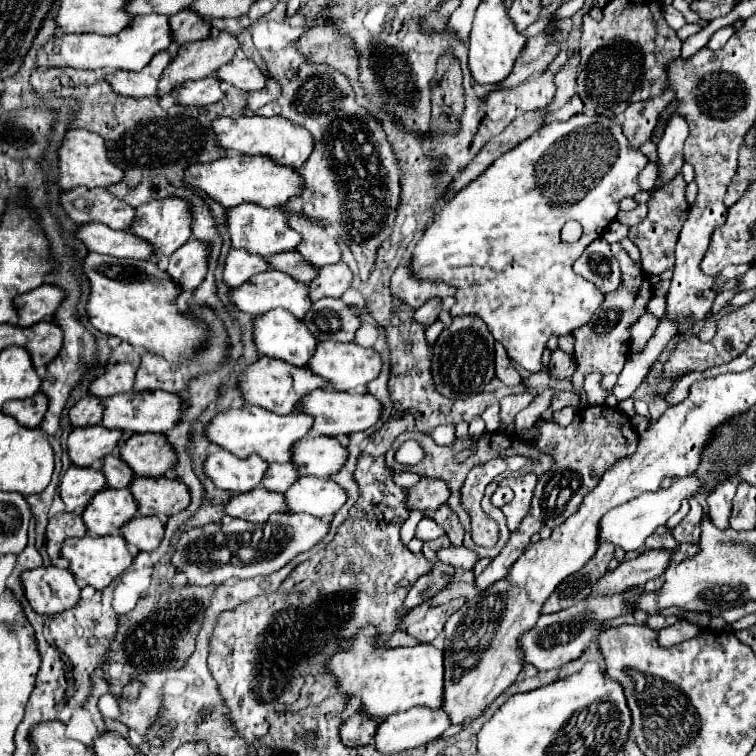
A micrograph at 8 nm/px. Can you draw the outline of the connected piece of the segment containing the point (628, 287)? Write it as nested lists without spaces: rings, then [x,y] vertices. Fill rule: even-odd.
[[[620,242],[612,244],[612,252],[620,264],[622,270],[622,282],[620,286],[610,292],[604,300],[604,304],[600,306],[600,310],[596,310],[596,314],[592,316],[592,320],[580,328],[576,328],[572,332],[574,336],[574,358],[576,358],[576,372],[572,374],[572,386],[574,388],[582,388],[584,386],[584,378],[590,372],[598,372],[602,376],[606,374],[620,374],[628,354],[630,354],[630,328],[632,324],[636,324],[636,320],[646,314],[646,304],[652,298],[652,284],[650,278],[642,272],[642,266],[636,266],[628,252],[620,246]]]

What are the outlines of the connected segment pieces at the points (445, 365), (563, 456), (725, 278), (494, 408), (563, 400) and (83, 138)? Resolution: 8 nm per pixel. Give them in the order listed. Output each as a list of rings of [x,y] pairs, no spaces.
[[[460,316],[442,330],[432,346],[432,378],[436,390],[446,398],[468,398],[486,388],[494,374],[494,336],[476,316]]]
[[[606,404],[578,410],[574,422],[566,428],[556,426],[552,420],[538,420],[536,426],[540,430],[540,440],[536,440],[538,450],[550,454],[556,460],[556,464],[548,474],[538,478],[530,514],[522,520],[520,528],[512,532],[504,550],[490,562],[490,566],[480,576],[476,576],[476,590],[486,590],[494,582],[502,580],[510,572],[512,564],[524,554],[526,546],[530,544],[530,538],[538,534],[542,526],[556,528],[566,518],[570,518],[580,508],[584,496],[594,490],[596,480],[602,480],[604,472],[610,470],[618,460],[634,454],[638,444],[638,434],[632,428],[630,418],[622,414],[618,408],[610,408]]]
[[[751,264],[728,265],[716,277],[716,284],[727,284],[729,281],[739,280],[750,268]]]
[[[492,404],[490,408],[486,408],[486,412],[482,414],[482,418],[484,418],[484,422],[486,422],[486,430],[488,430],[488,432],[496,432],[496,430],[500,428],[500,424],[502,424],[498,404]]]
[[[556,392],[554,396],[552,396],[552,402],[550,402],[550,410],[552,412],[556,412],[556,410],[560,410],[560,408],[564,408],[564,406],[574,406],[574,408],[578,408],[578,394],[574,394],[574,392]]]
[[[72,128],[66,132],[66,136],[58,148],[58,176],[54,178],[54,182],[60,188],[64,188],[64,190],[76,188],[76,186],[108,188],[108,186],[116,184],[120,178],[122,178],[122,170],[116,168],[114,164],[110,164],[110,160],[106,156],[104,140],[100,140],[100,136],[96,136],[84,128]]]

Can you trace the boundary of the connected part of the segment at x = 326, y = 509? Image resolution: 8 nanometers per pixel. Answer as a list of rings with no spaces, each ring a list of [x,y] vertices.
[[[314,476],[298,478],[286,490],[286,512],[288,514],[310,514],[310,516],[332,516],[346,502],[346,492],[332,480],[316,480]]]

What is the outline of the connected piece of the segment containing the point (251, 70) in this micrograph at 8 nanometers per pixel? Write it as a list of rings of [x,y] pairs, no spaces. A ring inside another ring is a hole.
[[[236,56],[232,62],[218,68],[216,78],[246,92],[264,90],[264,84],[266,84],[266,76],[260,72],[260,68],[252,60],[242,56]]]

